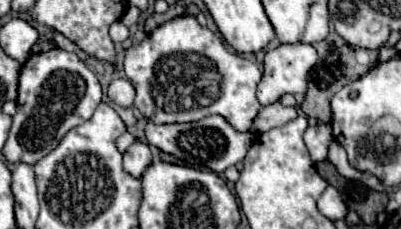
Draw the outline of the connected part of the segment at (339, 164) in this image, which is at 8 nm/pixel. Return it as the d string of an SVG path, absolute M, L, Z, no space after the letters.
M335 140L329 146L329 160L335 164L335 168L339 170L341 176L345 176L349 180L361 180L363 178L363 172L361 170L355 170L353 166L349 166L347 154L345 154L343 146L339 146L339 142L335 142Z

